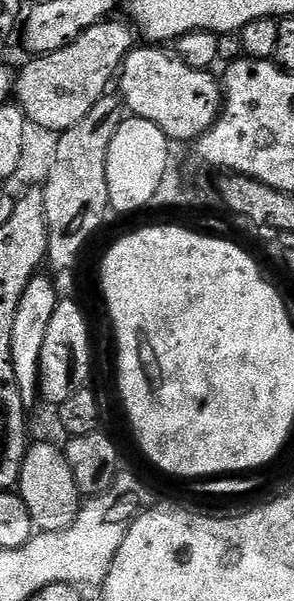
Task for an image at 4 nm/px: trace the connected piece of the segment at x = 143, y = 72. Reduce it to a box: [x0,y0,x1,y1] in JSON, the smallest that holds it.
[116,47,221,142]

